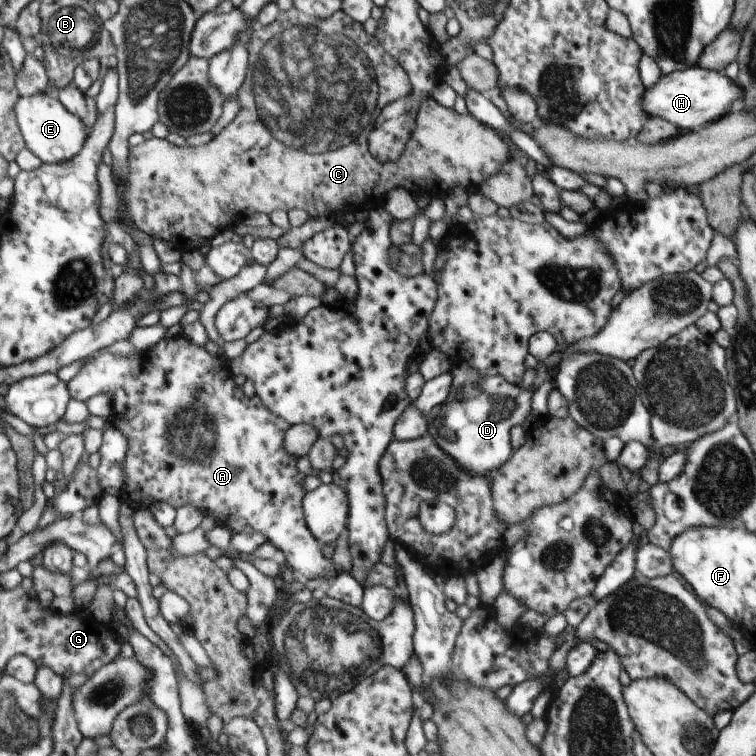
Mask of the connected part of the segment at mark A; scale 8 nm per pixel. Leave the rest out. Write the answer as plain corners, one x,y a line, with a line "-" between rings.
179,334
176,337
163,337
157,344
154,344
146,351
135,351
131,356
122,356
118,354
99,354
92,357
81,366
79,372
68,382
68,387
73,399
87,402
92,396
106,394
113,401
114,414
110,423
119,429
129,441
129,452
125,461
125,486
122,490
120,501
129,505
131,512
140,508
149,508
154,502
167,503
171,508
178,509
183,505
194,506
201,514
208,515
218,520
220,526
226,527
231,533
249,534
259,533
263,538
269,541
277,551
284,555
288,566
293,568
293,572
301,580
320,579
323,575
328,580
333,580
332,562
321,554
319,544
329,544
335,541
335,538
343,532
345,528
345,516
348,516
347,501
341,488
333,486
333,483
322,482
314,490
303,491
304,474
297,471
296,456
293,456
284,447
284,436
290,424
278,417
271,411
268,411
257,395
251,397
245,396
240,387
233,383
232,371
228,368
228,360
223,355
215,355
207,352
204,346
196,345
193,341
186,339

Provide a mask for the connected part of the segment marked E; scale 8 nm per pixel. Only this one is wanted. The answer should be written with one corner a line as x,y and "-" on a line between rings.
41,93
21,97
16,104
16,115
28,147
47,164
70,161
75,158
90,137
87,125
82,118
73,114
56,94

